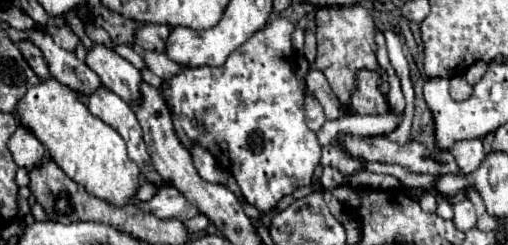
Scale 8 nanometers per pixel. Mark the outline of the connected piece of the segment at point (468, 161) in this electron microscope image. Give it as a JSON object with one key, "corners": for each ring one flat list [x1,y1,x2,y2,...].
{"corners":[[462,139,462,141,456,141,452,145,450,153,456,157,456,163,458,163,458,167,462,167,464,173,476,171,478,165,486,157,480,139]]}

